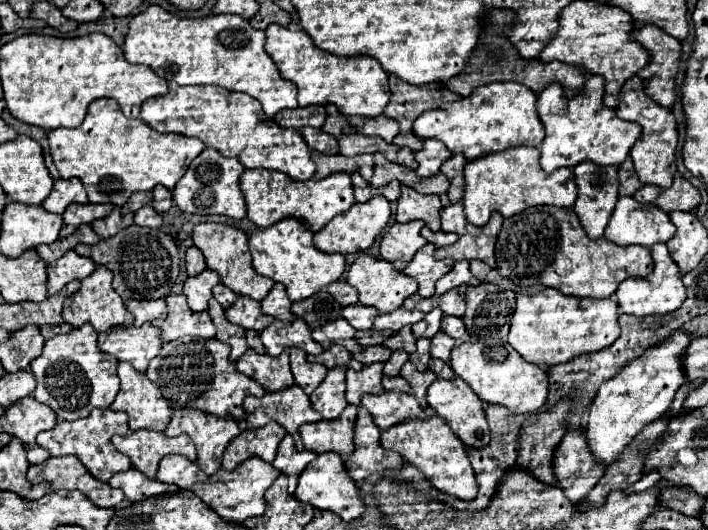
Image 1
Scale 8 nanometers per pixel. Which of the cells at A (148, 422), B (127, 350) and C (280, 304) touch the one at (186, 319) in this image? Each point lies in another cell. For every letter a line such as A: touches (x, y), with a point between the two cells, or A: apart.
A: apart
B: touches (159, 332)
C: apart

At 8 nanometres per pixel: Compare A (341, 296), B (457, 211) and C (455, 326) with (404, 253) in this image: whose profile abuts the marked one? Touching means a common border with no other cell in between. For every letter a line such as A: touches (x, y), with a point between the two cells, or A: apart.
A: apart
B: apart
C: apart

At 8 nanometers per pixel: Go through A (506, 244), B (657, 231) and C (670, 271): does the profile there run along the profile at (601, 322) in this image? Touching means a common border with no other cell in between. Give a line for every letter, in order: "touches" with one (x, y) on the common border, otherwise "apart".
A: touches (575, 295)
B: apart
C: touches (616, 303)

